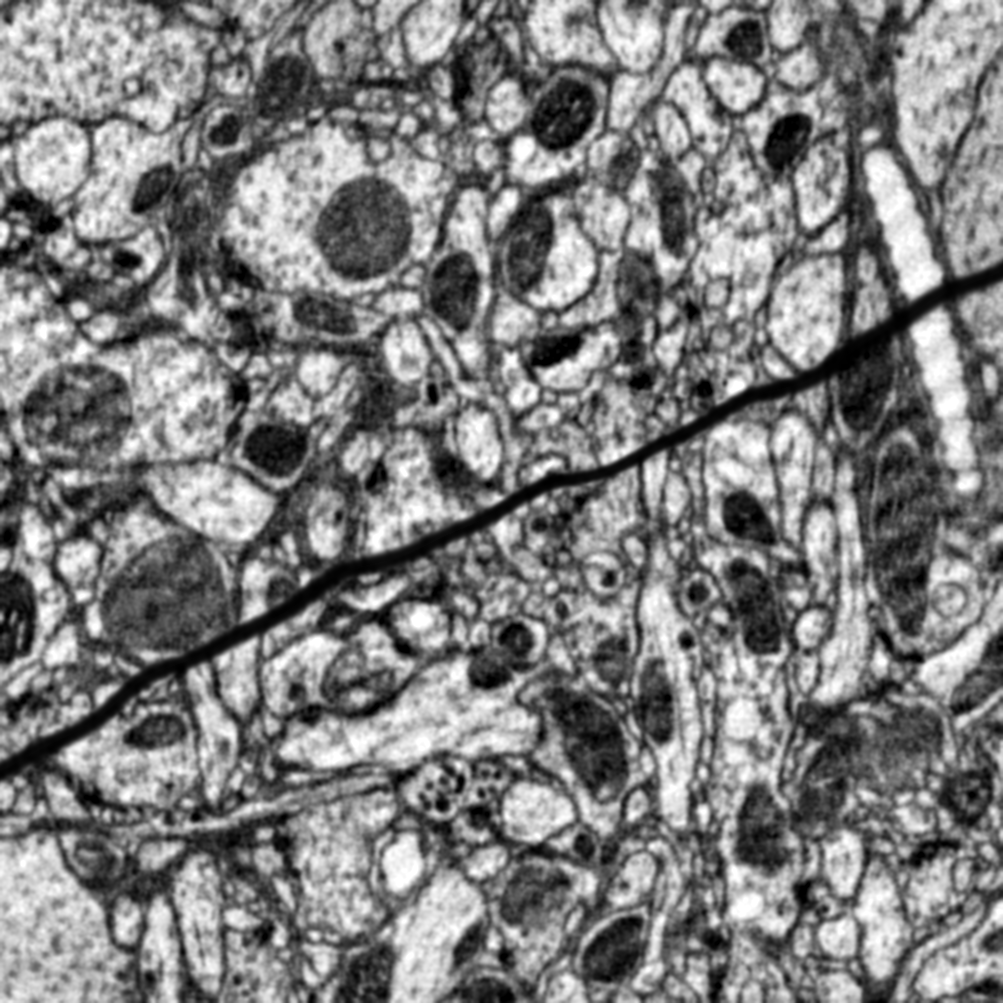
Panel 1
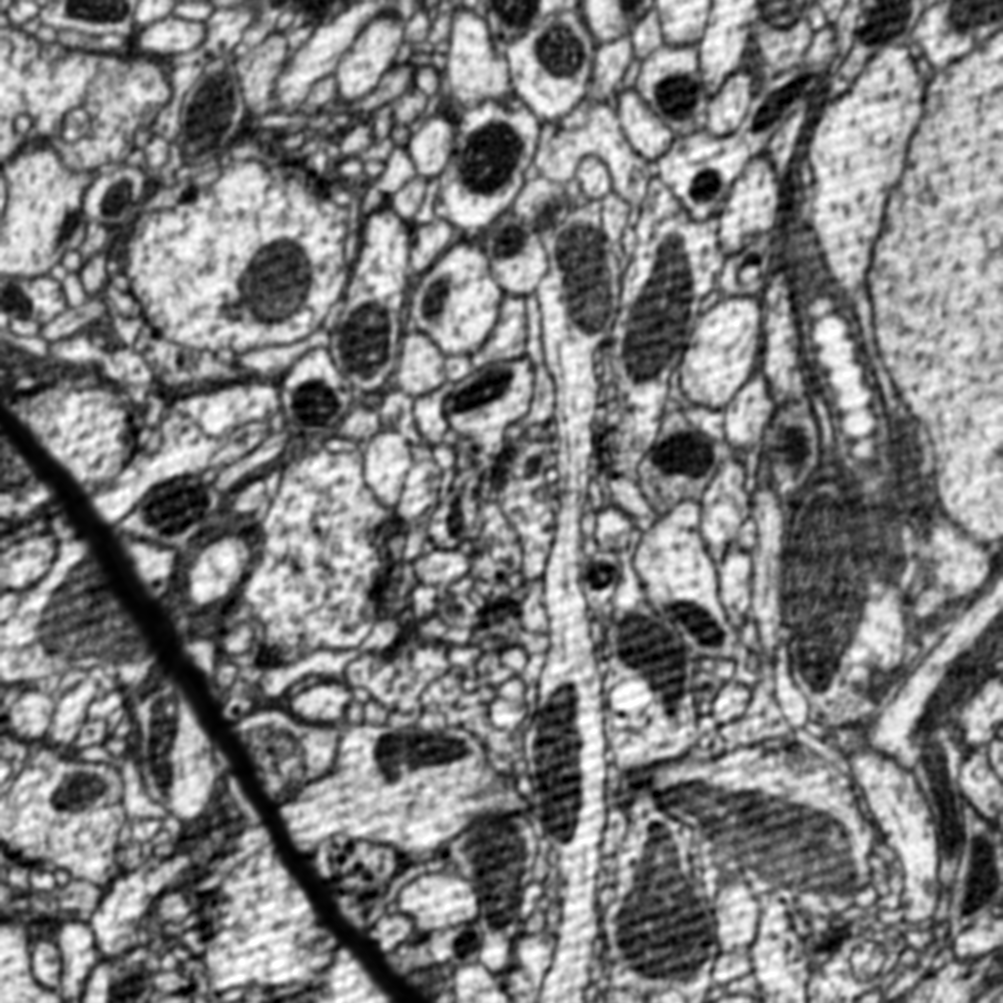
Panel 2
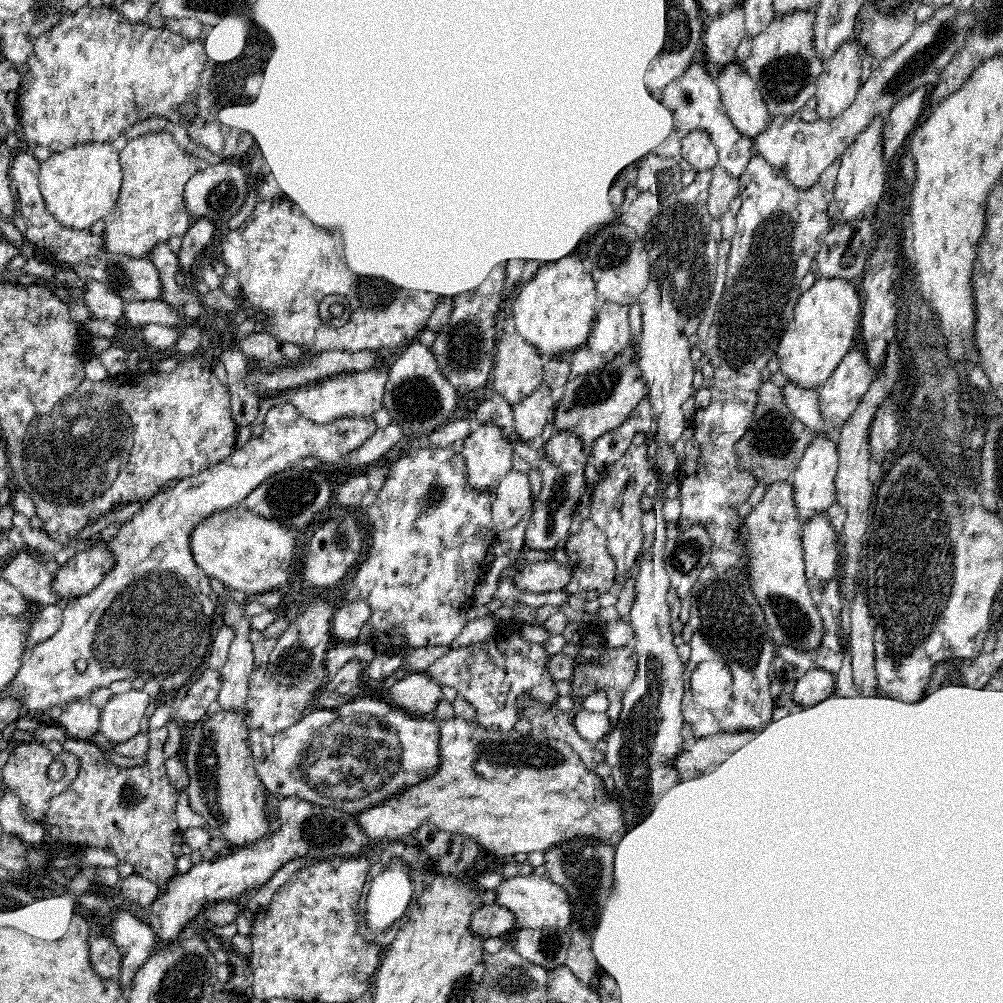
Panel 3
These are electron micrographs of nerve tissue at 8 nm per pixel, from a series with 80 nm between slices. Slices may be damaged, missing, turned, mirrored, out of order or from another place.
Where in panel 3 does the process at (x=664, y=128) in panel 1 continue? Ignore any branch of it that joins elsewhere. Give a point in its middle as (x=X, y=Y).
(x=697, y=149)

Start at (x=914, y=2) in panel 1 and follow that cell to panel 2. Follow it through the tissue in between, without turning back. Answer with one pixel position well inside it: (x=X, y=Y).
(x=846, y=27)

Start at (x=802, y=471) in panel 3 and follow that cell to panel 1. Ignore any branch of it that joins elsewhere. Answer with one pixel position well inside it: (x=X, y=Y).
(x=793, y=444)

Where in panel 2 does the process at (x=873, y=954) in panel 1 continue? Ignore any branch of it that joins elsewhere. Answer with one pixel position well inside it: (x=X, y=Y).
(x=779, y=958)

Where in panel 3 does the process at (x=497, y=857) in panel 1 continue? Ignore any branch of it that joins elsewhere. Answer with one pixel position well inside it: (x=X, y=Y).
(x=491, y=920)

